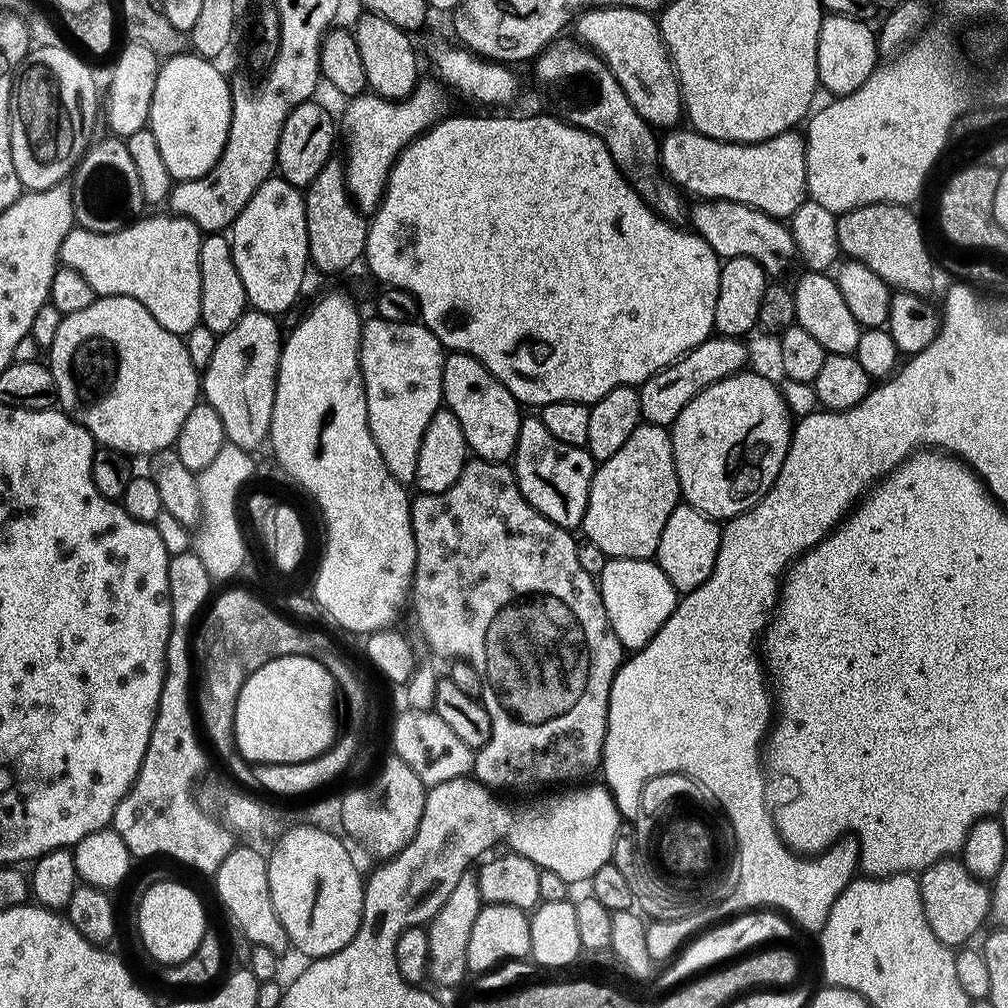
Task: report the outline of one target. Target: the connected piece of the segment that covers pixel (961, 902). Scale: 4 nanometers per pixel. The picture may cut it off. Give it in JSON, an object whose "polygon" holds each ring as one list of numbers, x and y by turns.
{"polygon":[[959,859,940,860,925,868,918,876,922,906,926,910,926,922,934,930,934,938,949,946,964,946,990,916,992,894,989,885,968,872]]}

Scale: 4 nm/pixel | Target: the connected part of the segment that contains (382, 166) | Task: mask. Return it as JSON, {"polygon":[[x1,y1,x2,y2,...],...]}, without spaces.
{"polygon":[[421,79,416,89,404,100,387,100,375,94,363,94,351,97,346,106,342,119,342,140,348,143,348,149,342,155,344,177,348,183,348,193,352,195,352,203,365,214,375,213,384,198,384,188,388,184,388,175,394,162,400,157,401,150,411,140,416,139,423,132,427,132,433,124,445,119,449,111,447,100,449,93,435,79]]}

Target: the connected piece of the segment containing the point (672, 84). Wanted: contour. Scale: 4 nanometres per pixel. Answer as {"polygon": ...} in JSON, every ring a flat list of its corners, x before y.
{"polygon":[[590,8,575,17,574,28,575,24,575,39,608,64,645,125,657,124,663,130,679,125,676,123,682,120,680,83,672,69,664,39,660,37,655,15,629,8]]}

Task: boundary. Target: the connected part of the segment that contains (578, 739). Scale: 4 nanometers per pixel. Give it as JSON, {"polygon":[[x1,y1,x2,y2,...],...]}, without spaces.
{"polygon":[[469,459,458,482,445,492,426,492,411,501,412,533,416,543,416,573,412,575,410,608,416,611,420,632,424,640,440,656,453,656,456,662,474,666,483,684,484,708,488,711,490,735,484,747,475,753,474,776,481,784,493,790,500,788,536,788,539,784,560,784,563,780,576,782,579,776,601,767,604,754,604,739,608,729,608,699,616,672,620,669,626,652,620,639,608,621,604,603,600,597,597,581,578,563,577,537,566,528,550,522,522,494,516,481,515,471,507,463,496,464,492,460]]}

